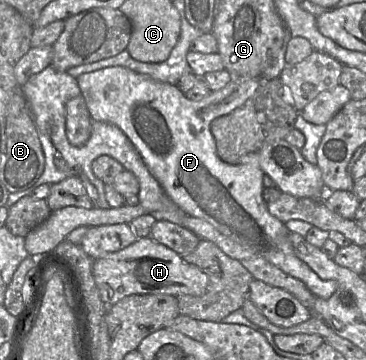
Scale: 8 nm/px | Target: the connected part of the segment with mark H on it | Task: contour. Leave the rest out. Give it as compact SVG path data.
M150 237L138 238L122 250L95 259L92 273L100 298L107 306L129 295L198 296L205 292L208 285L208 277L200 268L185 262L178 253Z

